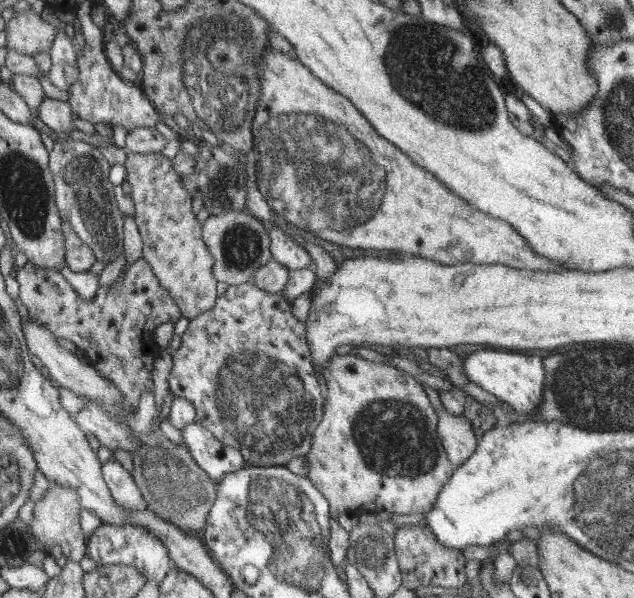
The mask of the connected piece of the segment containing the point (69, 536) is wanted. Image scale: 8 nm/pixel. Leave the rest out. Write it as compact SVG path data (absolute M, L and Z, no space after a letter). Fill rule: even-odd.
M50 480L49 490L45 491L44 497L35 504L34 519L28 527L38 548L49 552L54 545L59 545L64 560L79 562L86 553L88 539L84 537L80 525L79 513L82 507L78 501L78 494L71 487L58 485Z

